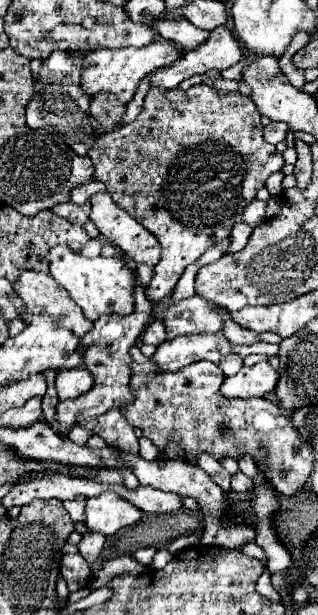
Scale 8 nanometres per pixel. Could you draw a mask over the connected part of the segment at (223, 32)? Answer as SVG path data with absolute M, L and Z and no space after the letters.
M216 27L208 41L196 49L188 51L180 61L176 61L170 67L158 69L154 75L150 75L152 87L162 89L176 89L180 81L192 77L192 75L204 75L210 69L228 69L236 65L244 57L244 47L234 37L234 33L228 27Z

